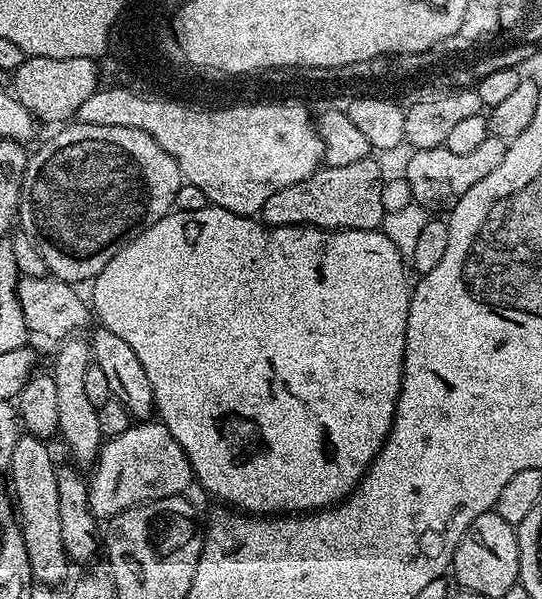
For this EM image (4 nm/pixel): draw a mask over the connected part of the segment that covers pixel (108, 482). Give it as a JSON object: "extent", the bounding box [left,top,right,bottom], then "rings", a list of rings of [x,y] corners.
{"extent":[88,420,195,520],"rings":[[[160,420],[138,421],[136,424],[129,425],[127,432],[119,432],[119,436],[108,439],[102,445],[101,453],[97,455],[91,473],[93,478],[88,479],[89,510],[98,520],[114,518],[116,514],[121,514],[132,506],[141,506],[145,502],[184,495],[185,489],[189,485],[192,487],[195,482],[189,457],[185,455],[175,436],[171,436],[169,429]]]}

